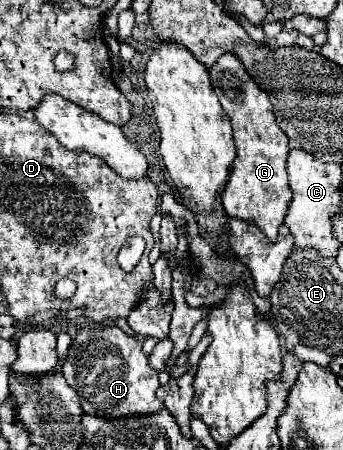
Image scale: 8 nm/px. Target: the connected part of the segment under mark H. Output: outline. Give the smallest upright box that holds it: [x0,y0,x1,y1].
[61,325,163,417]

